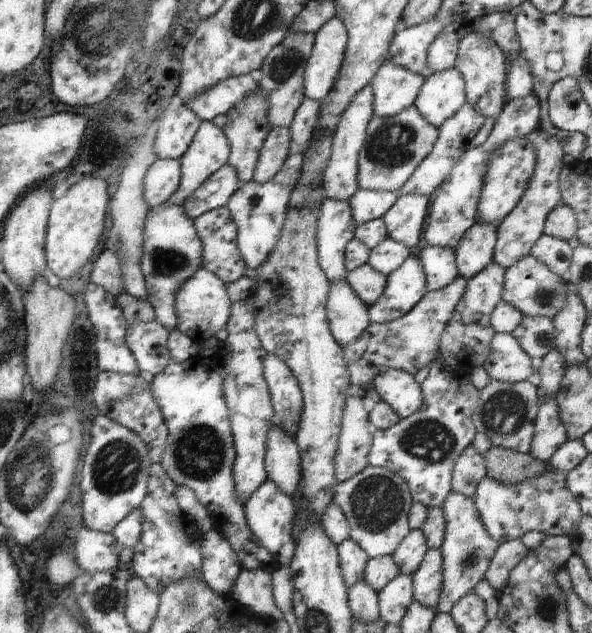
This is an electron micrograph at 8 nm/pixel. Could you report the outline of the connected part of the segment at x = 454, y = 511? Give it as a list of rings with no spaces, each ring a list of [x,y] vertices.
[[[450,490],[441,507],[446,526],[440,548],[443,558],[443,585],[436,611],[449,613],[456,602],[468,593],[472,593],[478,582],[485,579],[486,570],[500,544],[484,528],[473,498],[466,498],[464,494]]]

